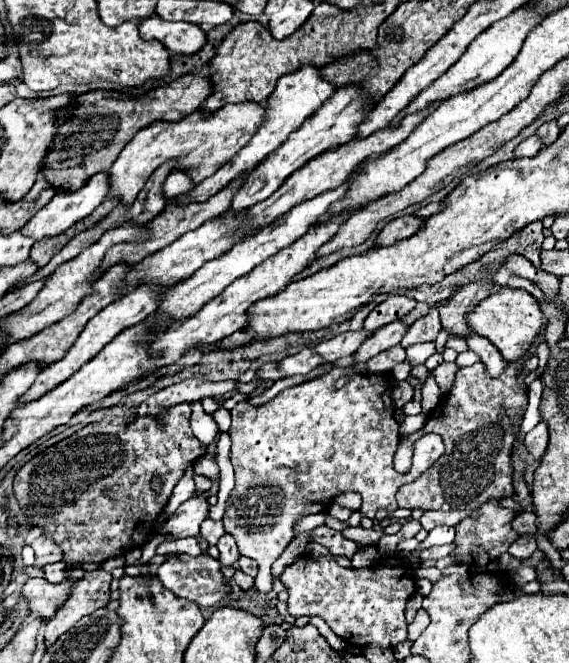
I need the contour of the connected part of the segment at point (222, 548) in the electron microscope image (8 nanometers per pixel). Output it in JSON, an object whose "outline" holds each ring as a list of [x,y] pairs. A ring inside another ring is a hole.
{"outline":[[[224,533],[224,535],[220,537],[220,541],[216,543],[216,547],[218,547],[218,551],[220,551],[218,561],[220,561],[222,565],[232,565],[232,563],[240,557],[238,547],[236,547],[236,541],[234,541],[234,537],[232,537],[230,533]]]}

